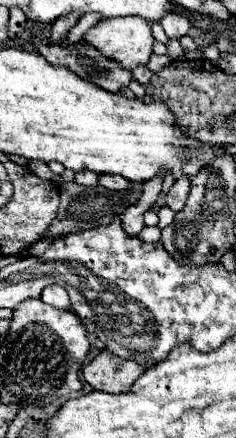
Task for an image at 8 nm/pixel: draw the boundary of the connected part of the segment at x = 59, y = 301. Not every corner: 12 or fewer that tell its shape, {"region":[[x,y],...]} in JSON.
{"region":[[57,284],[47,286],[41,294],[45,304],[71,310],[67,292]]}

